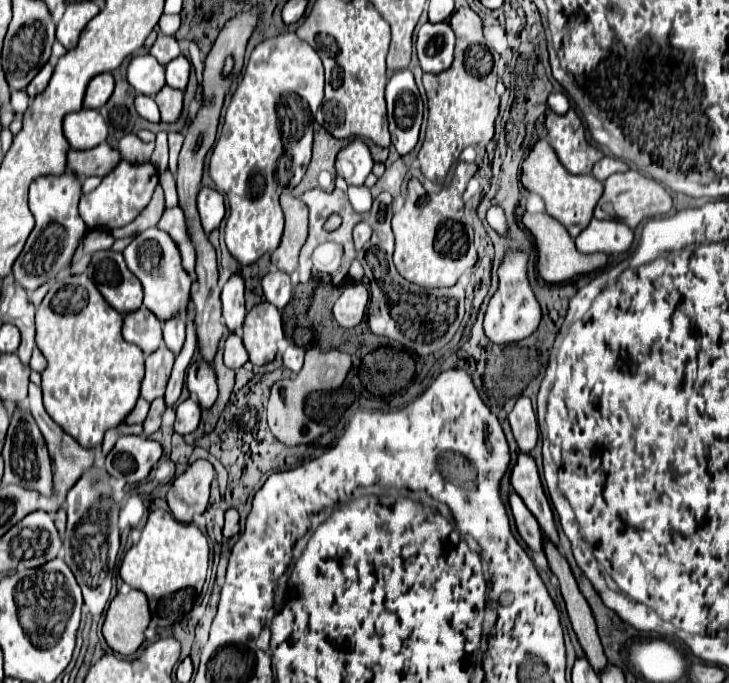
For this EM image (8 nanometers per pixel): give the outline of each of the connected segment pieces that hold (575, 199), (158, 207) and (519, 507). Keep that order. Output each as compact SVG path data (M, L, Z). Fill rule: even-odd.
M545 138L536 142L536 146L528 154L528 158L522 162L522 184L526 190L536 192L544 198L546 212L550 216L554 216L558 222L562 222L566 226L566 230L572 234L572 238L576 238L580 234L580 230L584 230L590 224L590 220L594 216L594 208L596 208L596 204L602 196L602 190L604 190L602 182L590 174L582 174L582 176L570 174L560 164L554 148Z
M156 188L156 194L152 196L152 202L148 208L142 210L142 214L136 218L136 222L130 222L128 226L115 228L111 230L111 234L115 239L126 238L126 236L136 236L140 232L144 232L150 226L156 226L160 216L164 212L164 192L162 188Z
M518 494L510 496L510 508L512 508L512 516L516 520L516 528L522 536L522 540L528 544L528 548L534 552L544 552L542 530L540 530L536 518L532 518L532 514L526 510L526 506Z

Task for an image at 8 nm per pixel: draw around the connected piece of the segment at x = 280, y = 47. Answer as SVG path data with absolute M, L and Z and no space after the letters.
M294 32L268 38L252 50L210 158L210 178L230 204L224 240L240 264L252 264L280 244L284 214L278 198L284 188L296 186L306 174L312 154L312 122L322 98L322 60Z

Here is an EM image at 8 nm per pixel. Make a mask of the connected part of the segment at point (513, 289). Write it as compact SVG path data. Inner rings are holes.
M508 248L498 268L498 290L488 302L484 314L484 334L494 344L510 344L528 338L542 320L542 308L528 280L528 254L520 248Z

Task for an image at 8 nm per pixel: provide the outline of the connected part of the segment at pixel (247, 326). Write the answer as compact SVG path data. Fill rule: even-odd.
M270 302L256 304L246 314L242 338L254 366L272 362L278 352L278 340L284 338L280 310Z

